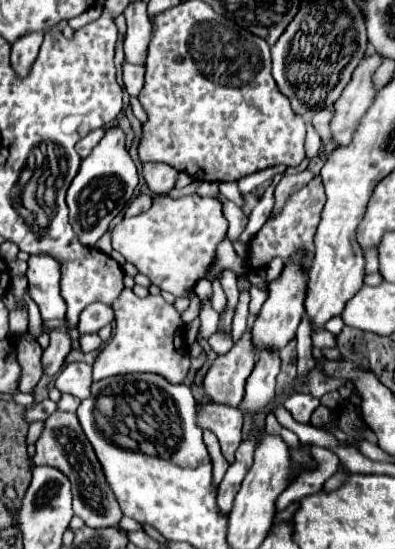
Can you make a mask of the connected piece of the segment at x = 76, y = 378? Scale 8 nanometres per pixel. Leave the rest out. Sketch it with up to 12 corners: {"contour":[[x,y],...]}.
{"contour":[[67,364],[55,380],[63,394],[91,396],[91,366]]}

